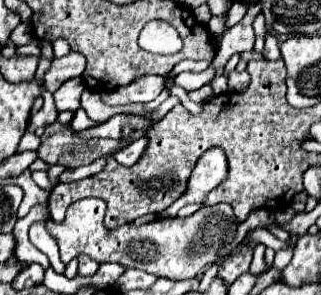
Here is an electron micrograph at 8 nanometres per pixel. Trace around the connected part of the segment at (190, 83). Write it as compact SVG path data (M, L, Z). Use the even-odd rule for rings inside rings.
M209 66L203 72L182 72L173 80L175 85L183 87L186 91L199 89L209 83L214 77L214 68Z

